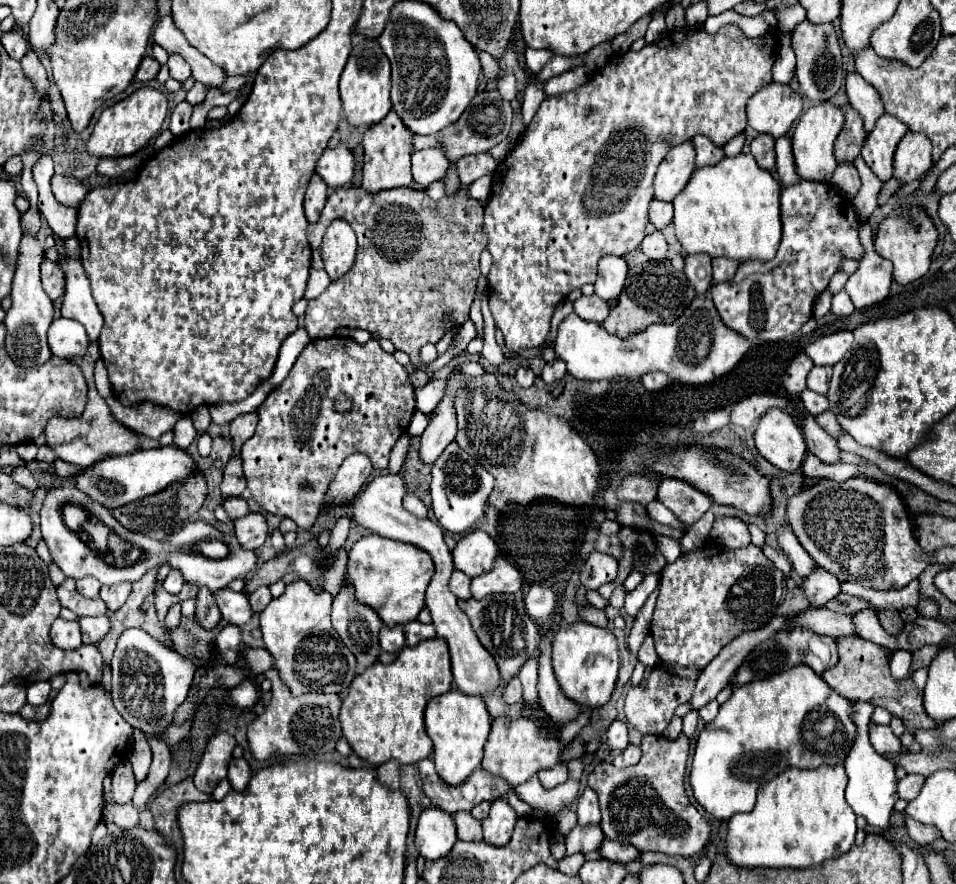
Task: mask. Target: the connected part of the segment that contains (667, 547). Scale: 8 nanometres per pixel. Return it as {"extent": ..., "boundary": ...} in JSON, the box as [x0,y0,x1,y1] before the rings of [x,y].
{"extent":[656,535,680,563],"boundary":[[[656,535],[657,549],[663,554],[668,563],[674,562],[680,555],[680,541],[667,536]]]}

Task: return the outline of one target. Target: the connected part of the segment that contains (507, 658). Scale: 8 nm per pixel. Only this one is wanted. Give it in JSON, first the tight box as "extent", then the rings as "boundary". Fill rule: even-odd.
{"extent":[458,592,538,680],"boundary":[[[522,592],[512,594],[512,596],[494,594],[492,604],[490,604],[490,598],[458,600],[458,606],[472,622],[472,628],[474,628],[478,640],[482,642],[482,646],[496,658],[502,678],[510,680],[512,676],[516,676],[520,672],[524,660],[528,660],[528,656],[532,656],[538,648],[538,628],[526,614]],[[490,606],[492,606],[492,614],[490,614]]]}

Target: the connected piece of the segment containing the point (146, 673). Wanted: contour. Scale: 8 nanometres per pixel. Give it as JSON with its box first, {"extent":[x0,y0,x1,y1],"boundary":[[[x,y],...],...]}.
{"extent":[112,630,196,734],"boundary":[[[124,630],[112,656],[112,700],[116,710],[136,728],[162,734],[172,724],[172,714],[188,696],[196,666],[182,654],[164,648],[144,630]]]}

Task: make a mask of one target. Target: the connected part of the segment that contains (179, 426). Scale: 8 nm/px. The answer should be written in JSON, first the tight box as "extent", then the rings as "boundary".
{"extent":[174,416,196,448],"boundary":[[[182,416],[182,418],[176,422],[174,430],[176,430],[174,444],[176,444],[178,448],[188,448],[188,444],[190,444],[192,438],[196,436],[196,430],[194,430],[194,426],[192,426],[190,416]]]}

